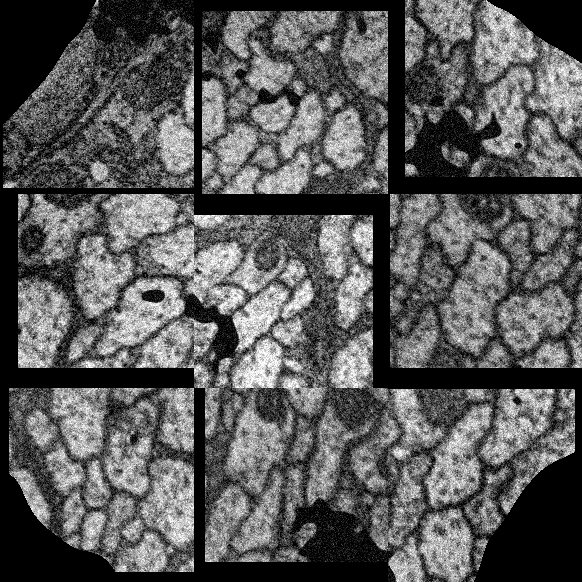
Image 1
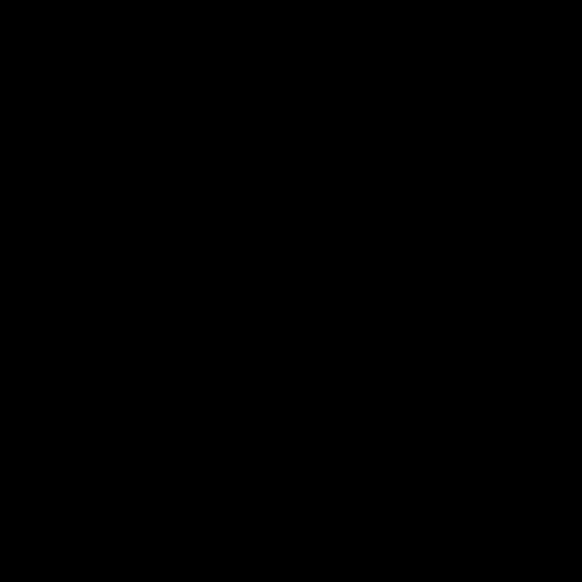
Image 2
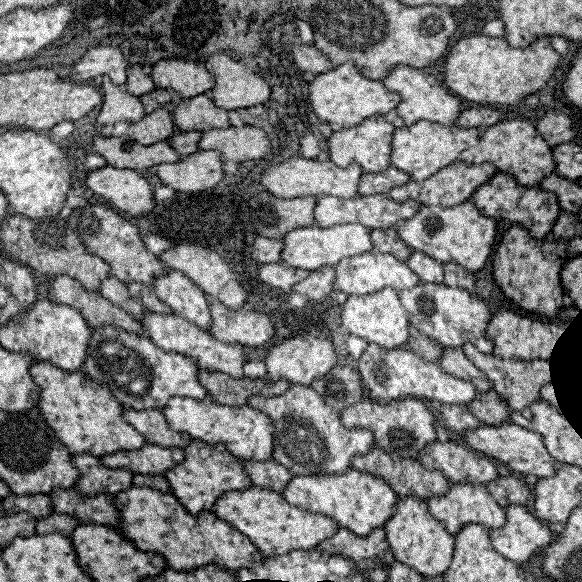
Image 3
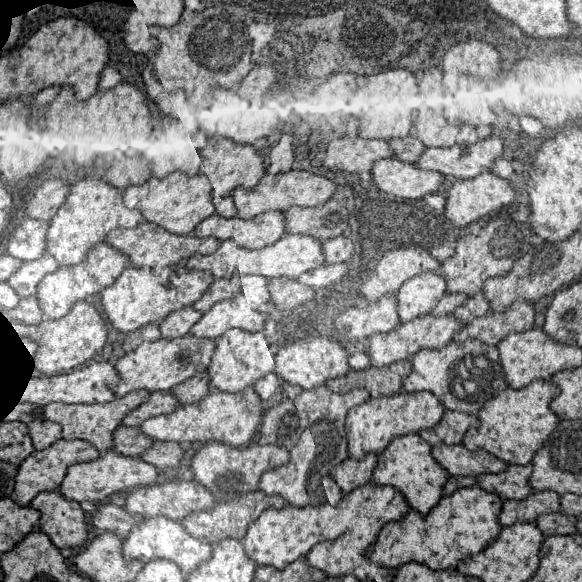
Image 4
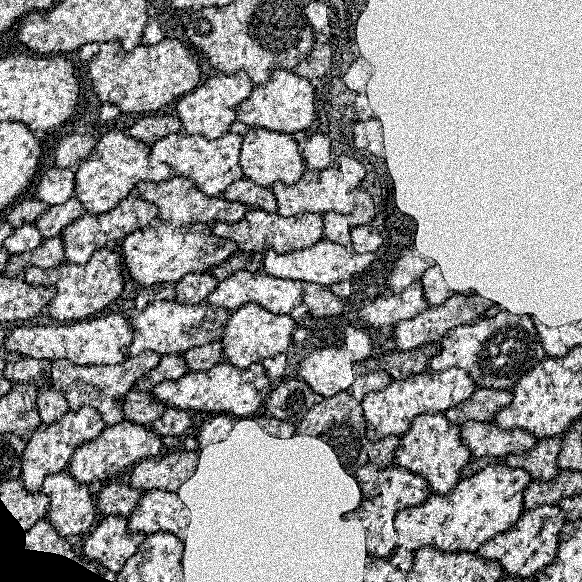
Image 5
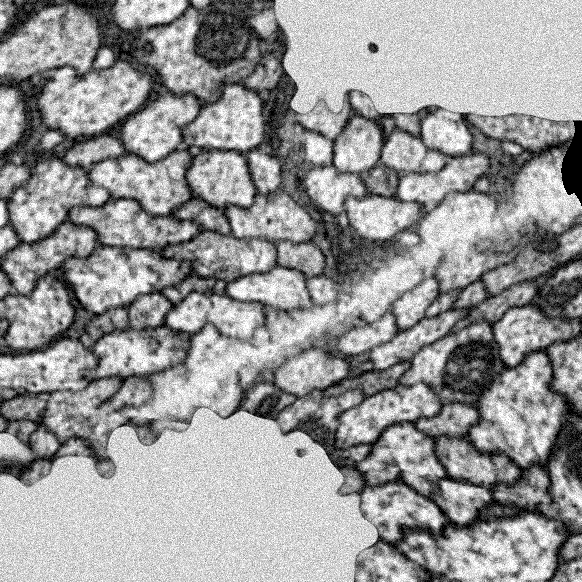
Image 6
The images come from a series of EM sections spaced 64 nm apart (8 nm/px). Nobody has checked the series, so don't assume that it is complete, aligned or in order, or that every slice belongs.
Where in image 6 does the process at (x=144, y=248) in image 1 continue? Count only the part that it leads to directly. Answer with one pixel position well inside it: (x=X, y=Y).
(x=219, y=179)

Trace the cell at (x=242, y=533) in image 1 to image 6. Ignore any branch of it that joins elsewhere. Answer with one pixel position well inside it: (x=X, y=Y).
(x=100, y=422)

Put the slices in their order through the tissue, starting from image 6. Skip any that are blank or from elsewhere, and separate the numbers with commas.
6, 5, 4, 3, 1

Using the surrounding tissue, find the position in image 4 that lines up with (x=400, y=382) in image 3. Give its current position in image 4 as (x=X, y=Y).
(x=217, y=428)

